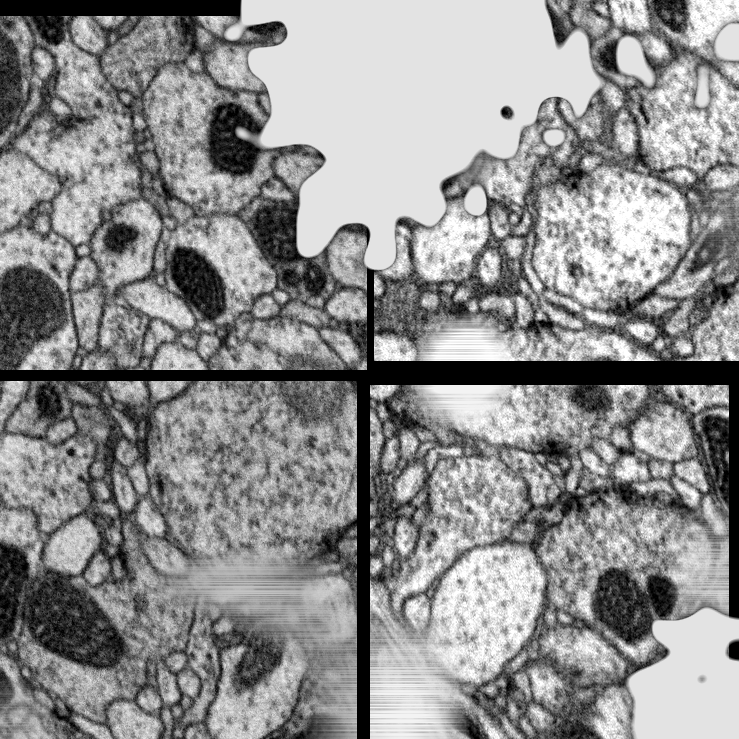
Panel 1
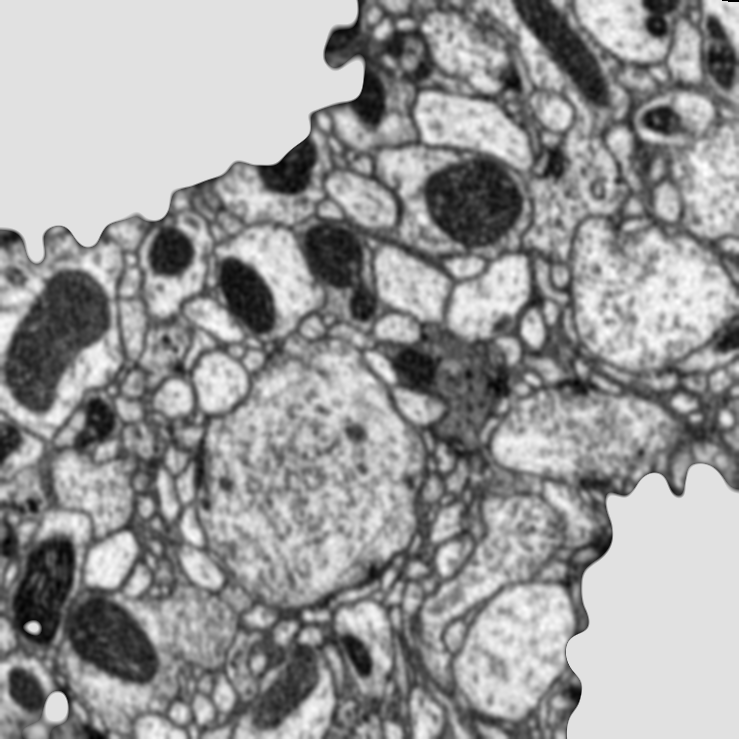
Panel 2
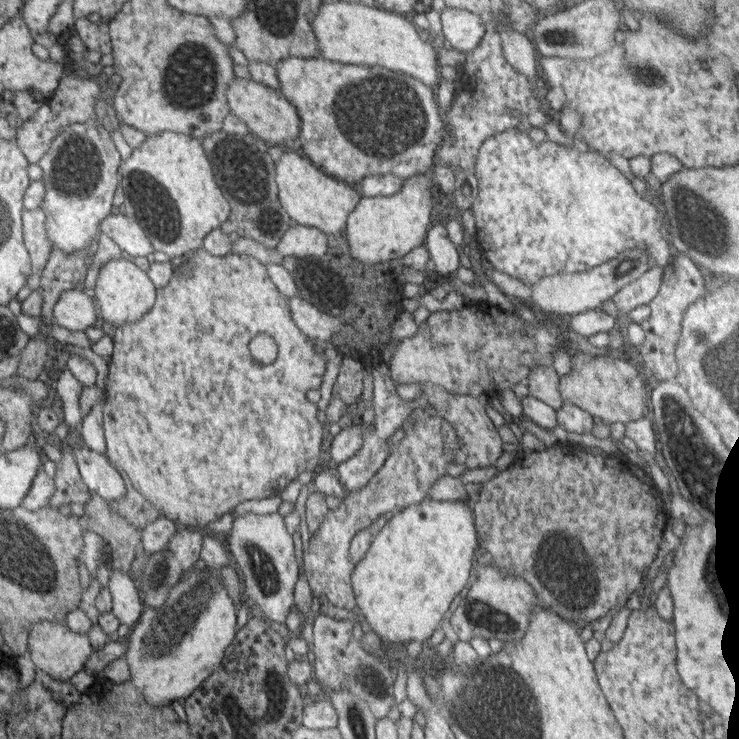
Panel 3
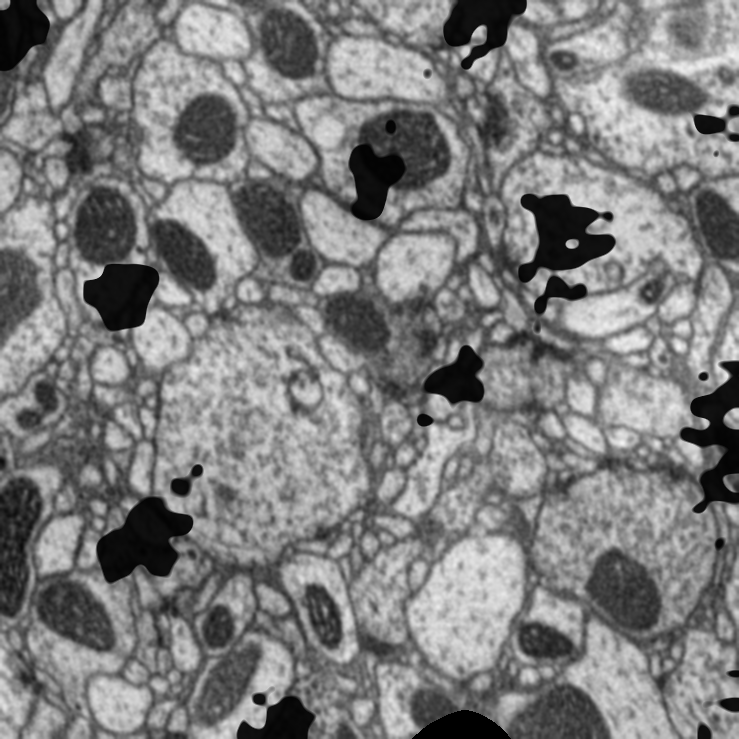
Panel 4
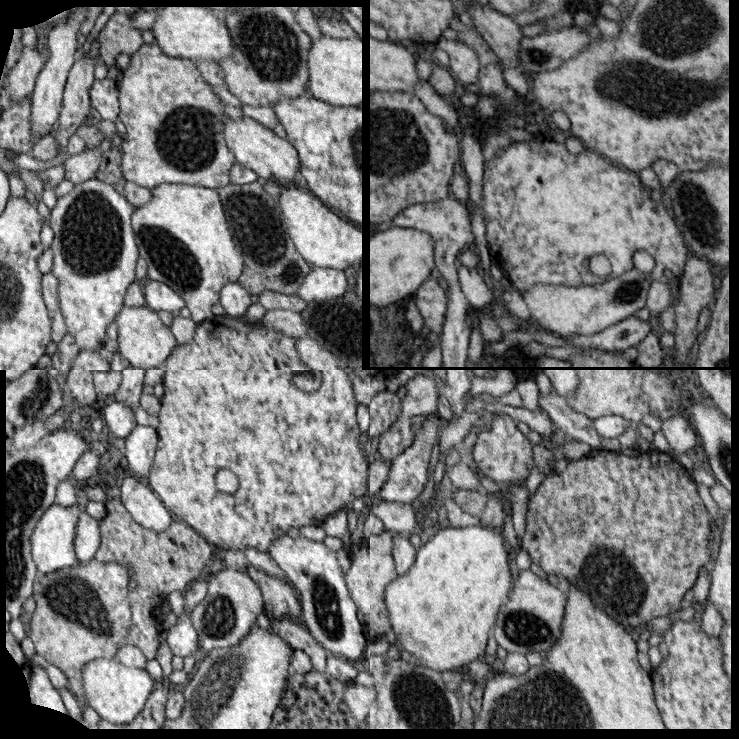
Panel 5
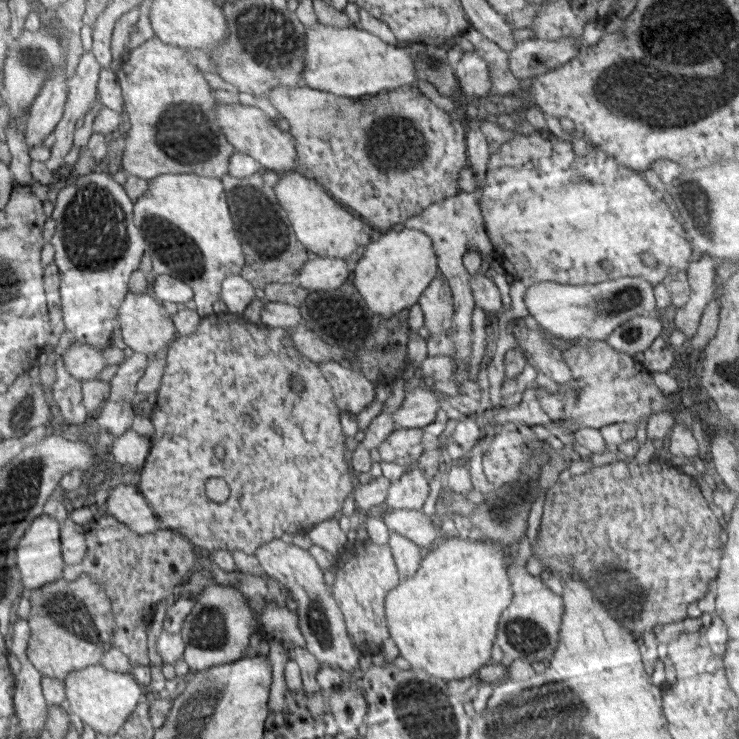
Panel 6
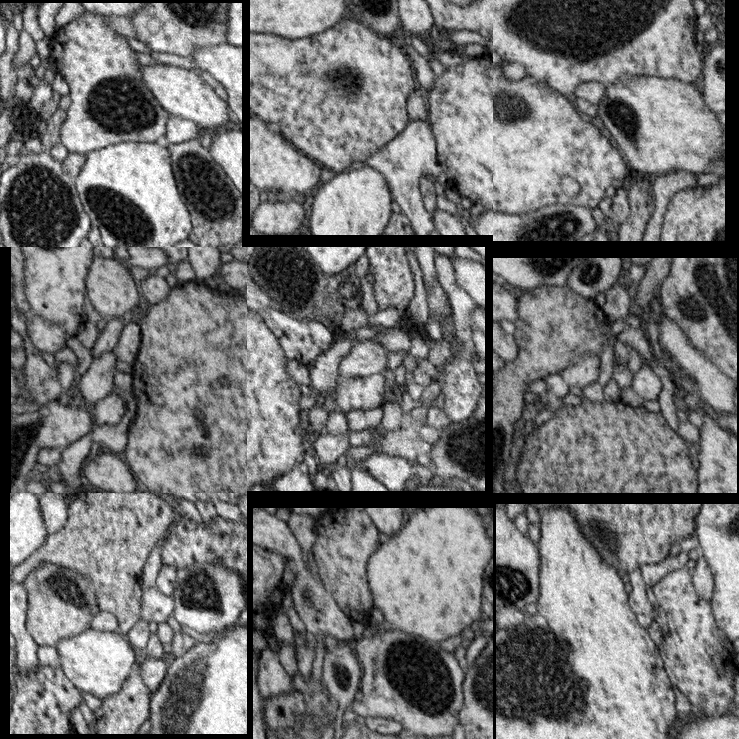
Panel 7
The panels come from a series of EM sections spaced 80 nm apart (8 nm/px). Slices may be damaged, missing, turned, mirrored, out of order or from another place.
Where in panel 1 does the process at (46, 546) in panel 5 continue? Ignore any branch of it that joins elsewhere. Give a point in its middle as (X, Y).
(68, 552)

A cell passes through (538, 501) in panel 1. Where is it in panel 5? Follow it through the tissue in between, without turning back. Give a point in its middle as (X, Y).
(504, 455)

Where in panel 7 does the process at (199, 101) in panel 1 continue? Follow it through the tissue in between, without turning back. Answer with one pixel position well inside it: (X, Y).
(110, 104)

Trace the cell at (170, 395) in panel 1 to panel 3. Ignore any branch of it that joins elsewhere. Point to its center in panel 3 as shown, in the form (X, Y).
(125, 293)

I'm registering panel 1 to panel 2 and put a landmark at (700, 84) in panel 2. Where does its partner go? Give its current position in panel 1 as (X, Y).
(639, 15)

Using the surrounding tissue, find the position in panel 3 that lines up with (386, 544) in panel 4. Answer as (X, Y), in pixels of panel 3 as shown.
(328, 505)

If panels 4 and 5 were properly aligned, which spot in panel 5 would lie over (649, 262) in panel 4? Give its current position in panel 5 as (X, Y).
(639, 259)

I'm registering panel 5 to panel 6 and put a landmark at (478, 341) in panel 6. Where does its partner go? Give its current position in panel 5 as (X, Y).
(468, 338)

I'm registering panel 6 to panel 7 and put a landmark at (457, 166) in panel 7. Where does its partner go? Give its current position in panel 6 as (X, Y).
(498, 234)

